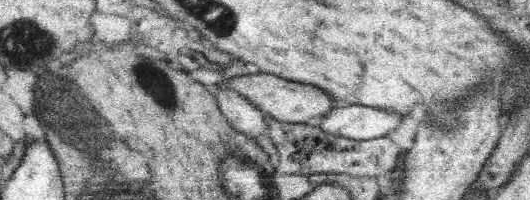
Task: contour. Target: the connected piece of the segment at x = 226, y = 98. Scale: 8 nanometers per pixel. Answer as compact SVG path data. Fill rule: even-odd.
M220 88L217 101L223 113L227 115L228 122L240 132L254 138L268 133L266 114L239 92Z

